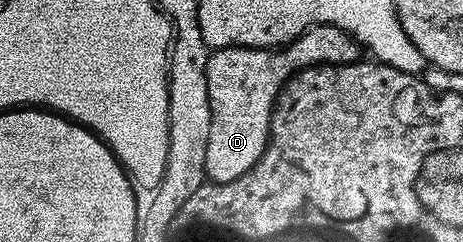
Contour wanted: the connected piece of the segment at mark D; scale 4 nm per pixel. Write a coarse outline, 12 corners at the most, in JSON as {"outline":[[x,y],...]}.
{"outline":[[317,24],[280,48],[215,48],[205,179],[227,184],[270,143],[284,85],[364,49]]}

